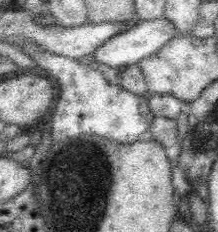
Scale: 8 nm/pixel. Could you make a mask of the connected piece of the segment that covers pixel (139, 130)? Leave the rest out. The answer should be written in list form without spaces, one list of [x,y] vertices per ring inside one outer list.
[[[28,46],[25,51],[34,59],[40,70],[55,81],[58,90],[58,95],[50,110],[49,124],[52,144],[68,138],[80,139],[84,134],[102,137],[122,144],[129,144],[146,136],[154,117],[149,103],[143,96],[134,95],[134,93],[122,89],[121,86],[111,85],[102,72],[80,62],[79,59],[70,59],[52,52],[44,52],[42,48],[38,50],[34,46]]]

